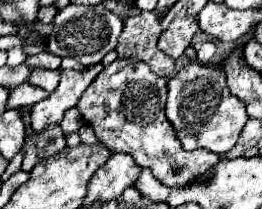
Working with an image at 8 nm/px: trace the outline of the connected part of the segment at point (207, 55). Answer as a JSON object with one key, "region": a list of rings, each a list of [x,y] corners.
{"region":[[[197,41],[197,43],[193,43],[193,49],[197,51],[197,61],[199,63],[211,63],[217,47],[215,47],[213,41]]]}

